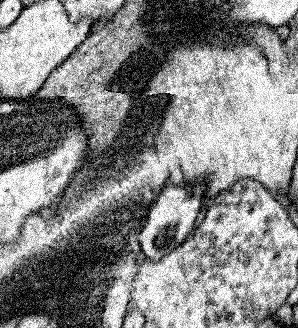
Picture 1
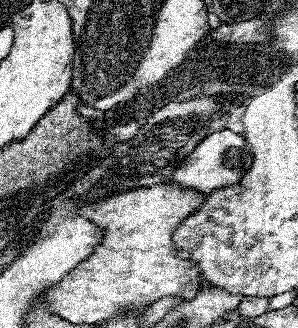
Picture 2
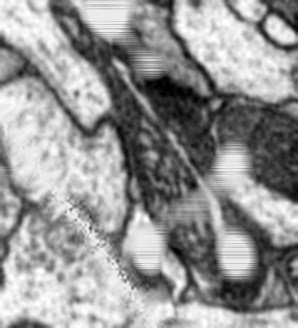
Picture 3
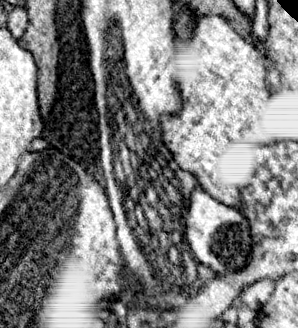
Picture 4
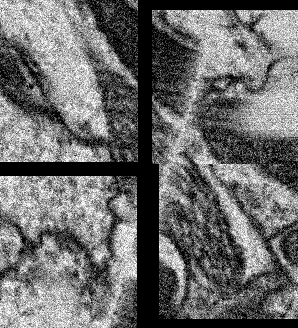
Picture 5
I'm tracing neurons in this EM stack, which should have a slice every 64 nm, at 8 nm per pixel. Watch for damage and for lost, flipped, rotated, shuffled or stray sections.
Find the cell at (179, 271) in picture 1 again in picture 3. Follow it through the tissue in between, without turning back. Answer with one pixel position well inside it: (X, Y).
(59, 272)

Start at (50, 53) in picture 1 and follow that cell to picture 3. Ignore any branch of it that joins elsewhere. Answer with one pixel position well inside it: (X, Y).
(241, 61)

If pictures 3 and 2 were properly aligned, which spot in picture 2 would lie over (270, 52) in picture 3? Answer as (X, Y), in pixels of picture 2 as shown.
(19, 55)

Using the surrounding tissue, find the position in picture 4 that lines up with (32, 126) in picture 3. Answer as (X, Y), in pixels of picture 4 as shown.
(208, 60)

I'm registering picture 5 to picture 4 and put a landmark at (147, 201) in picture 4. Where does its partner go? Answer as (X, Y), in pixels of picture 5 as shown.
(181, 188)

